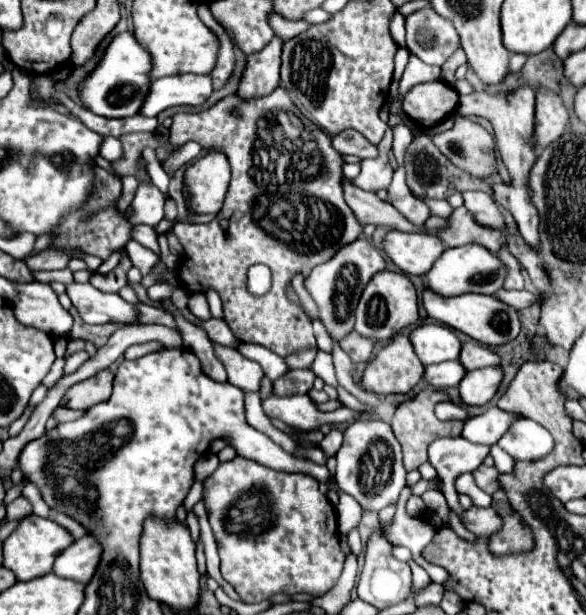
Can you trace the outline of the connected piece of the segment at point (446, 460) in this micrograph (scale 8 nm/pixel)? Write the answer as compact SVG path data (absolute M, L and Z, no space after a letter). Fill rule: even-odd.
M459 436L459 438L439 438L439 440L431 442L431 446L429 446L429 464L437 470L441 482L443 482L441 492L443 492L443 496L447 498L449 508L451 508L457 516L461 516L463 506L459 503L459 494L454 486L455 480L457 480L461 474L465 474L465 472L477 470L477 468L483 464L483 458L485 458L487 454L489 454L489 446L481 446L481 444L467 442L467 440L461 438L461 436Z

